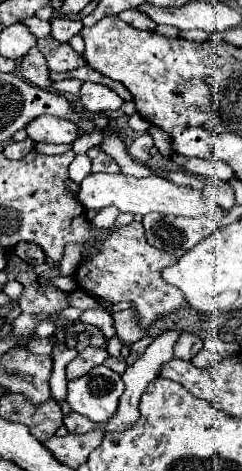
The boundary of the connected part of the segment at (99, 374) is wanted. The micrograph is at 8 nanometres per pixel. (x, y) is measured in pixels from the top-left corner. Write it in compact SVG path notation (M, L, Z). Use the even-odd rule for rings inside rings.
M96 366L86 376L80 376L80 380L68 382L66 402L94 424L106 424L116 414L122 392L124 382L120 374L106 366Z

